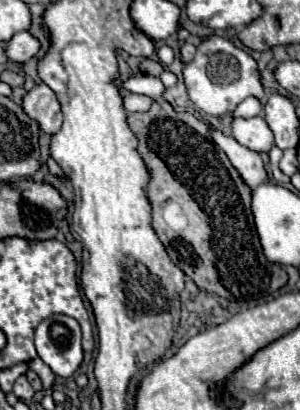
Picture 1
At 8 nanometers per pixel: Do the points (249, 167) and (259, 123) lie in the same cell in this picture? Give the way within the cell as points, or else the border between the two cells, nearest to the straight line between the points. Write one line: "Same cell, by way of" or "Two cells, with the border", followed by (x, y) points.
Two cells, with the border (229, 131), (231, 135), (240, 144), (242, 144), (242, 146), (245, 146), (246, 148), (249, 148), (250, 150), (253, 150), (254, 152), (263, 155)

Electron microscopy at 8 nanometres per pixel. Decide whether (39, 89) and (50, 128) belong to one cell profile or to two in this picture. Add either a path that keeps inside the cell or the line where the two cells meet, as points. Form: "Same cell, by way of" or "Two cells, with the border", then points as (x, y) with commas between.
Same cell, by way of (49, 96)

